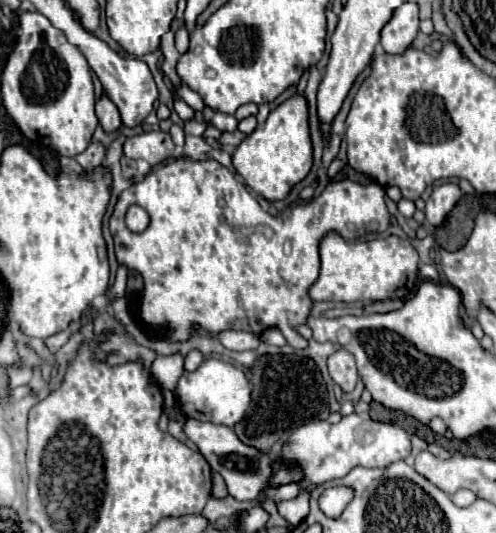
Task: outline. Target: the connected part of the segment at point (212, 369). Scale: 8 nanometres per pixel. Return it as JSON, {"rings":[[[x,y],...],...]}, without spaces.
{"rings":[[[210,357],[196,371],[192,371],[192,373],[184,371],[184,375],[180,377],[180,381],[176,385],[174,395],[176,395],[180,409],[184,403],[182,411],[186,417],[234,427],[244,417],[246,407],[250,405],[250,383],[242,369],[238,369],[232,363],[226,363],[222,359]]]}

